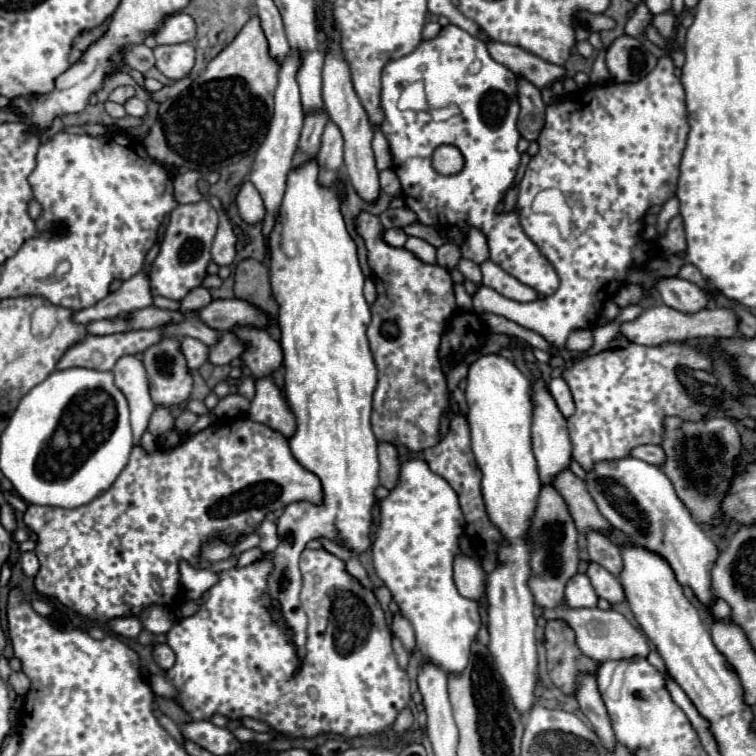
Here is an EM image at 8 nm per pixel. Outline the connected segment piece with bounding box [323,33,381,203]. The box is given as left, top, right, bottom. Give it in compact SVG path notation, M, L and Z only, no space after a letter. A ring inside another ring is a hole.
M331 33L331 45L329 53L325 55L325 67L323 67L323 101L329 117L339 125L343 139L345 139L345 173L349 177L349 183L357 191L357 195L365 203L375 203L379 199L379 171L375 167L375 155L371 149L371 139L373 139L373 129L369 123L369 117L353 89L351 83L351 71L349 65L345 63L337 35Z

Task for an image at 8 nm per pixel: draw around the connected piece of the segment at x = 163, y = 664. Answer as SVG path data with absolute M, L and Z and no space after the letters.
M159 643L153 647L153 659L161 669L171 669L175 663L175 653L167 643Z

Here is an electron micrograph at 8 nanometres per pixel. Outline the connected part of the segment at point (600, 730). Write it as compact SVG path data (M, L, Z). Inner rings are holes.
M581 675L579 677L579 689L577 689L577 701L581 705L581 711L587 715L587 719L591 721L595 733L599 735L599 739L603 741L607 751L613 751L617 741L615 741L615 733L611 729L609 723L609 715L605 709L605 703L597 691L597 681L593 675Z

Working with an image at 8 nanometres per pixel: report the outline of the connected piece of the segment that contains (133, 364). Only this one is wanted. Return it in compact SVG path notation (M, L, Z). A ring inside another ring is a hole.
M123 355L117 359L111 373L115 375L115 385L121 389L121 393L129 403L134 444L137 445L140 443L141 435L147 429L151 413L155 411L153 401L149 397L145 367L135 355Z

